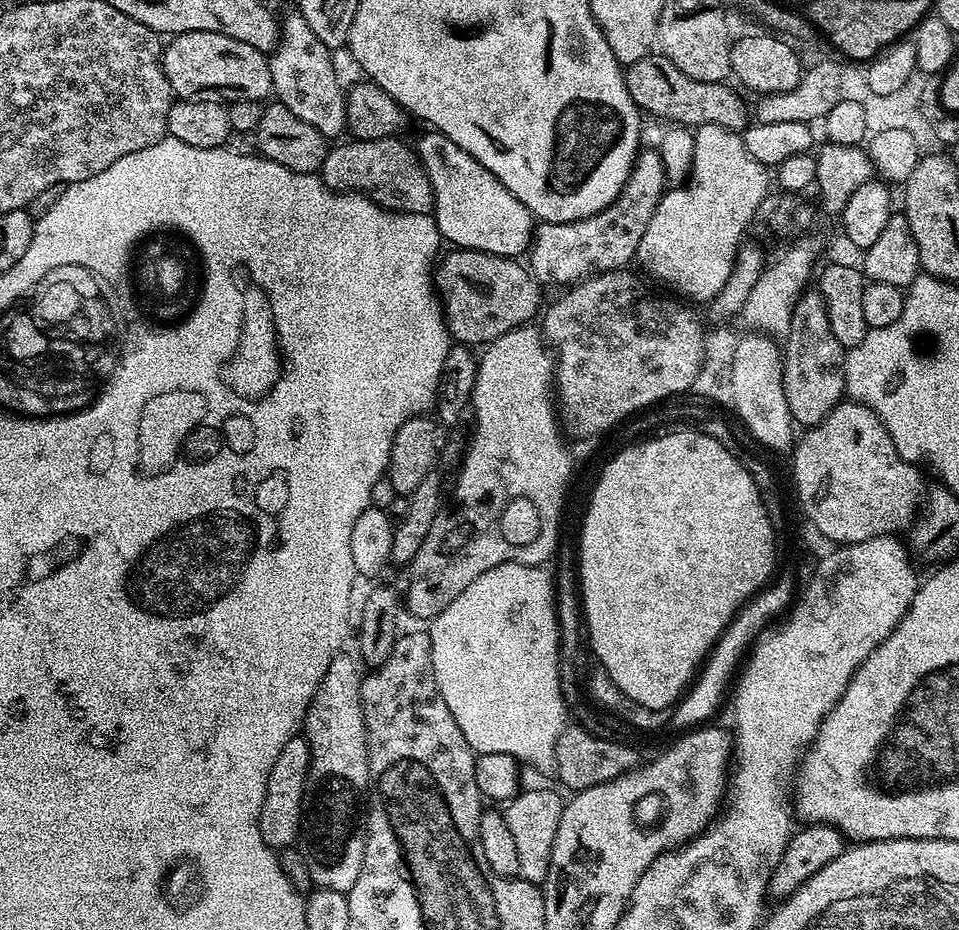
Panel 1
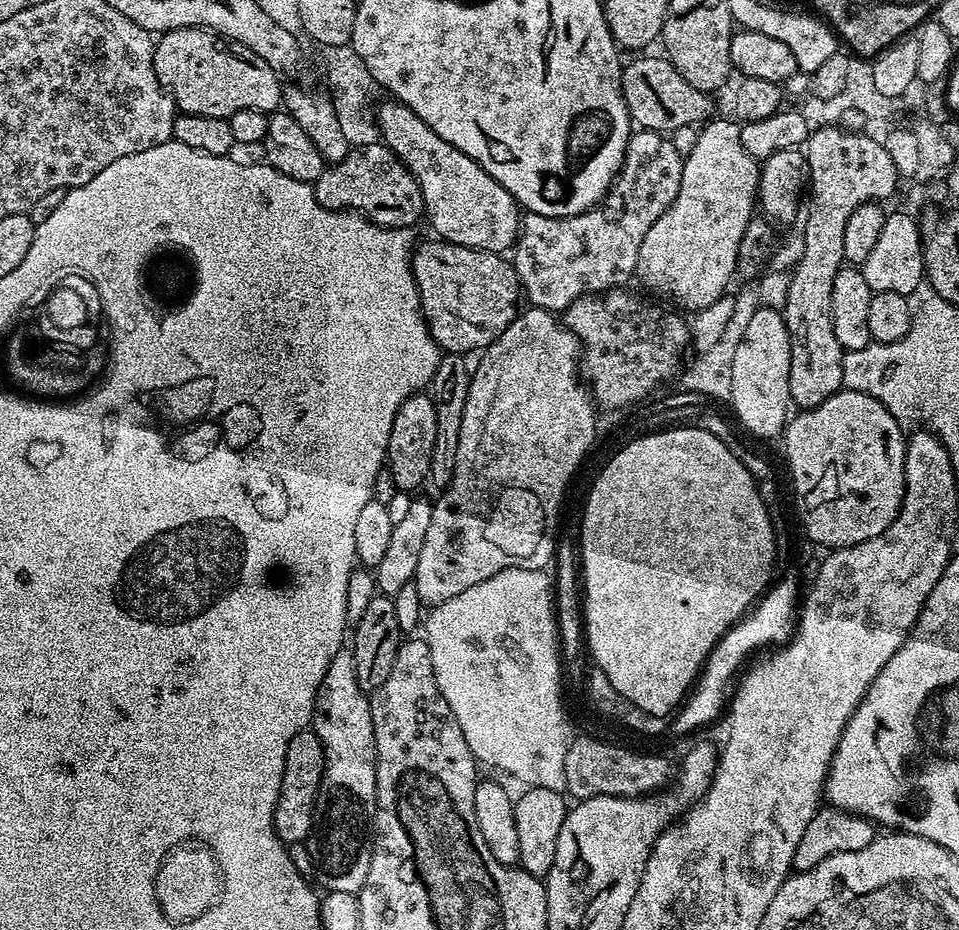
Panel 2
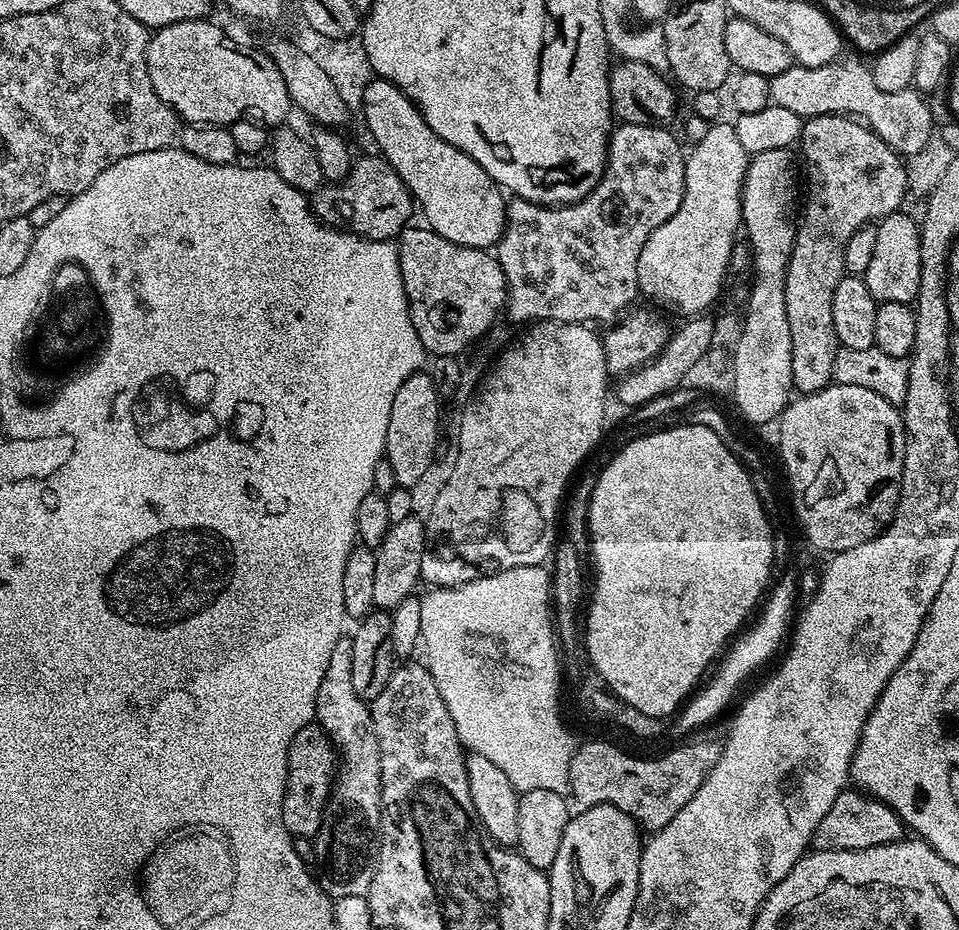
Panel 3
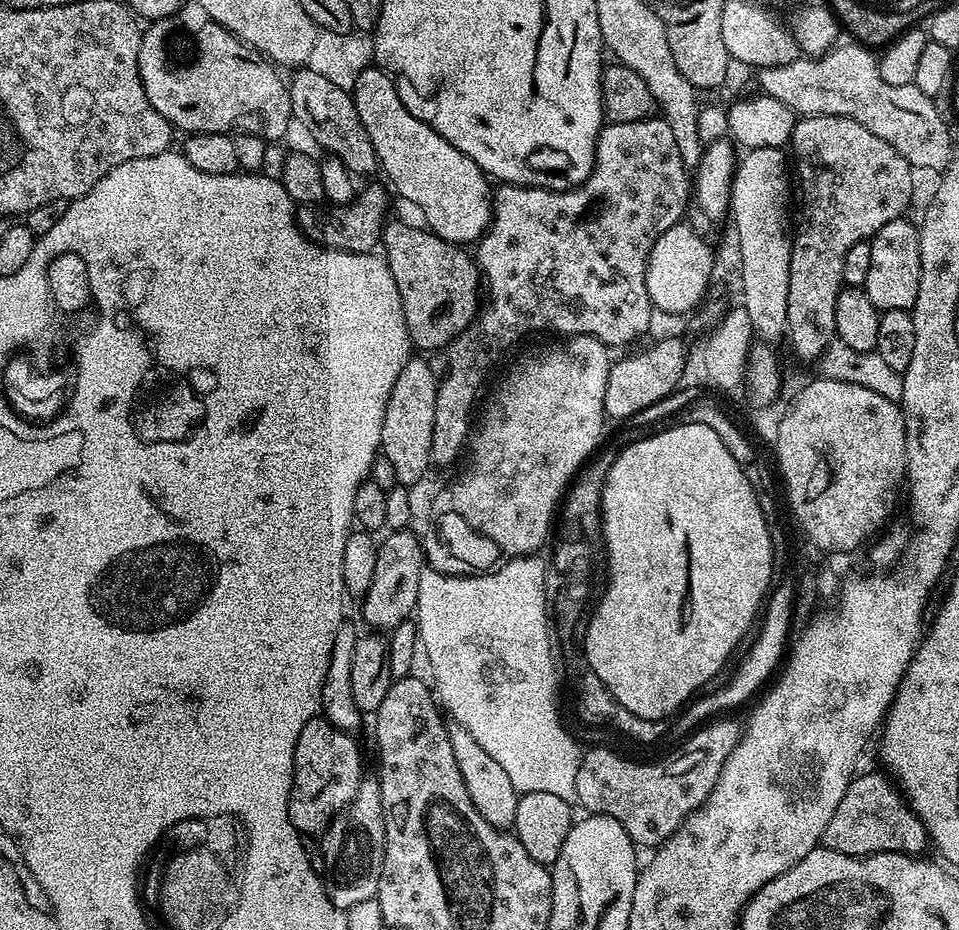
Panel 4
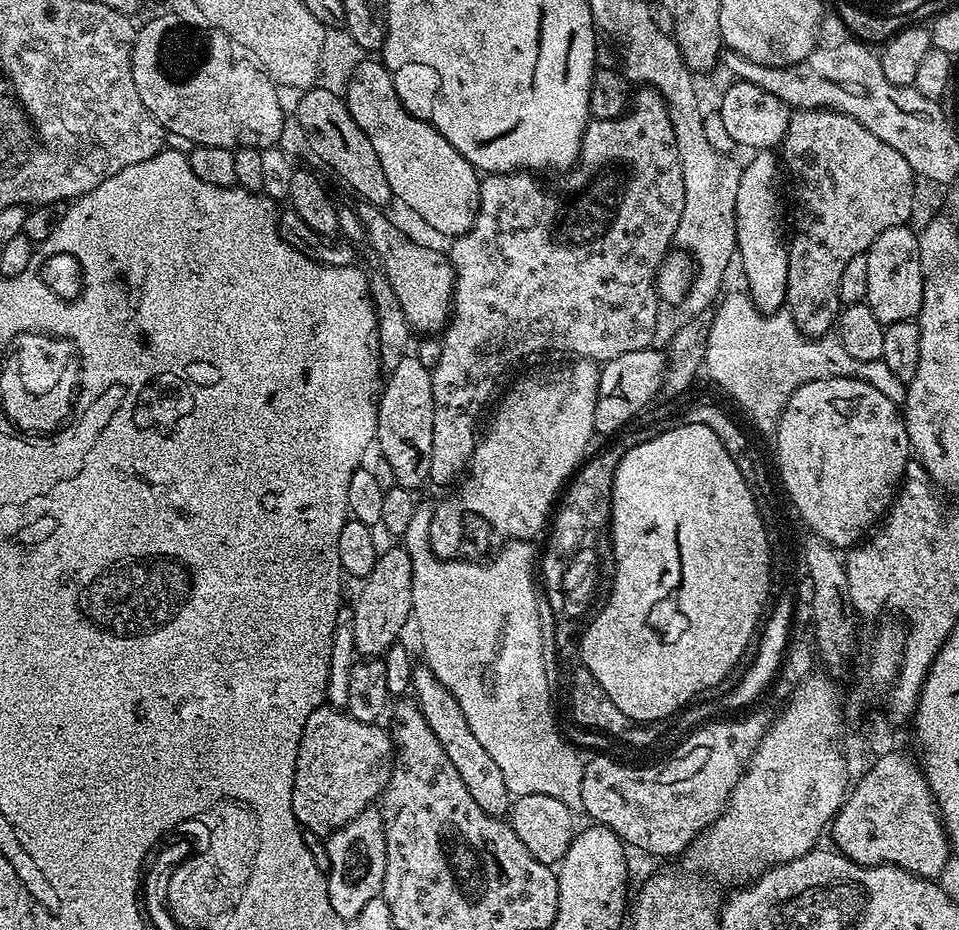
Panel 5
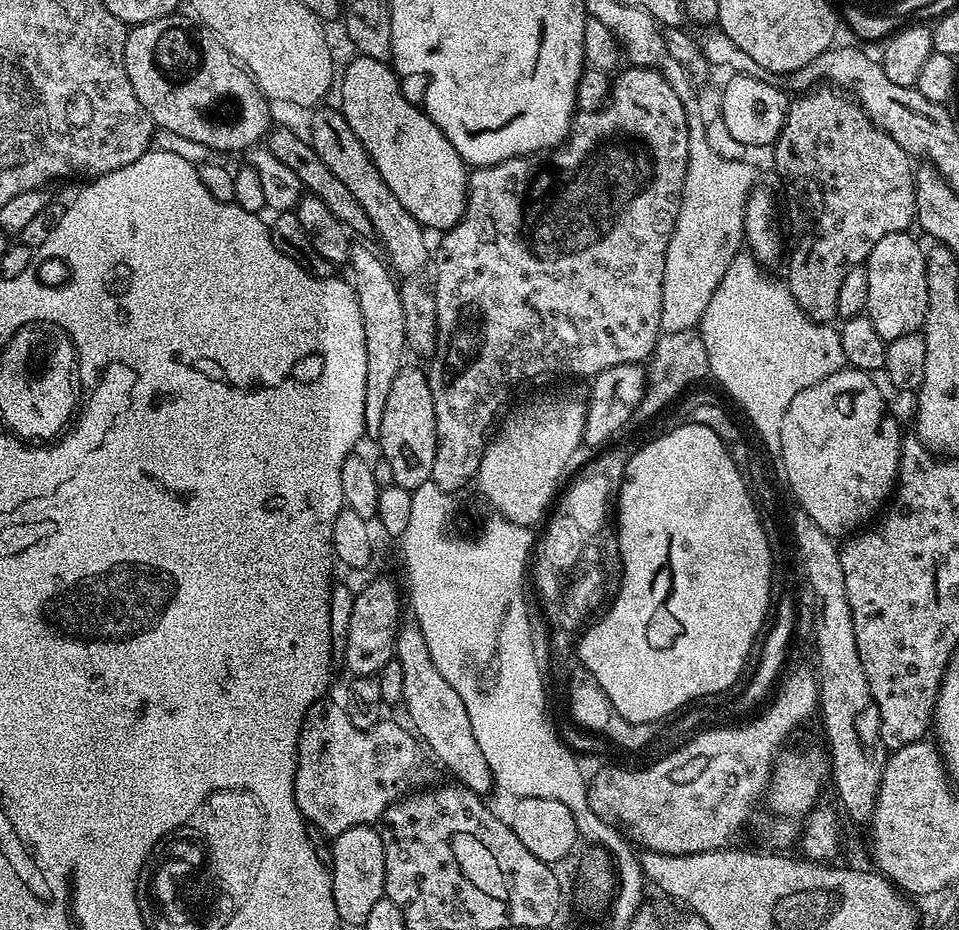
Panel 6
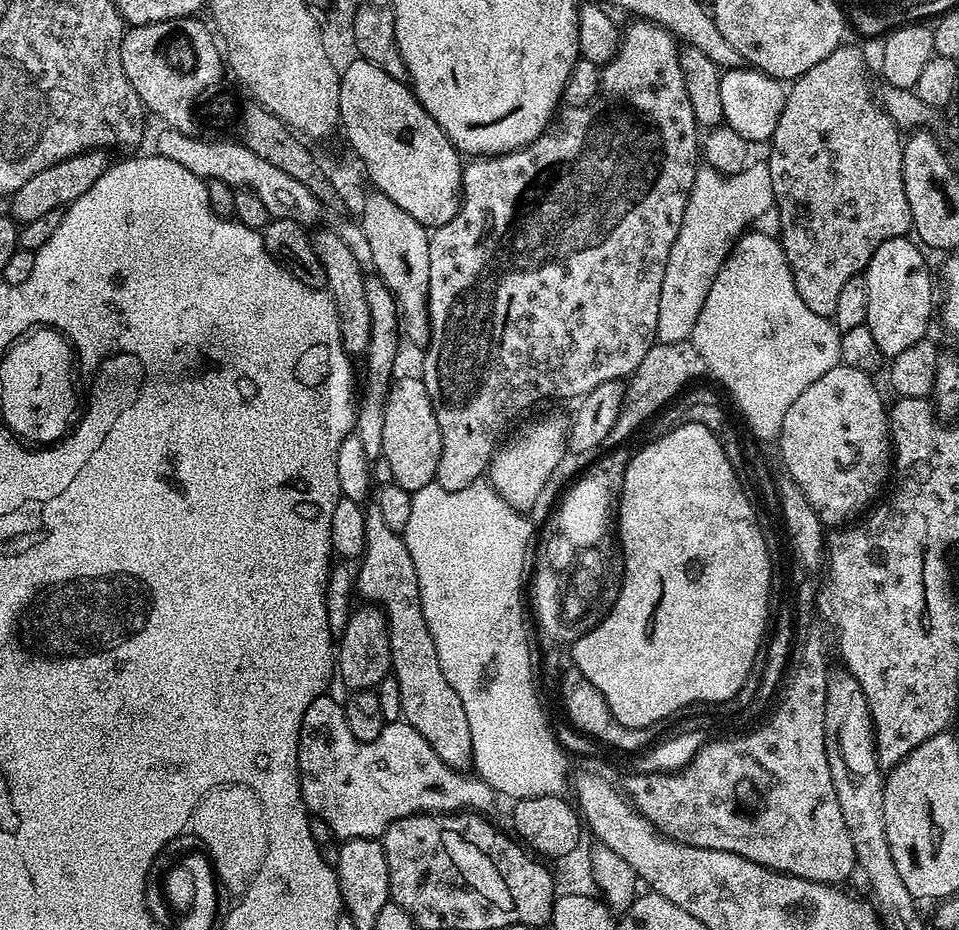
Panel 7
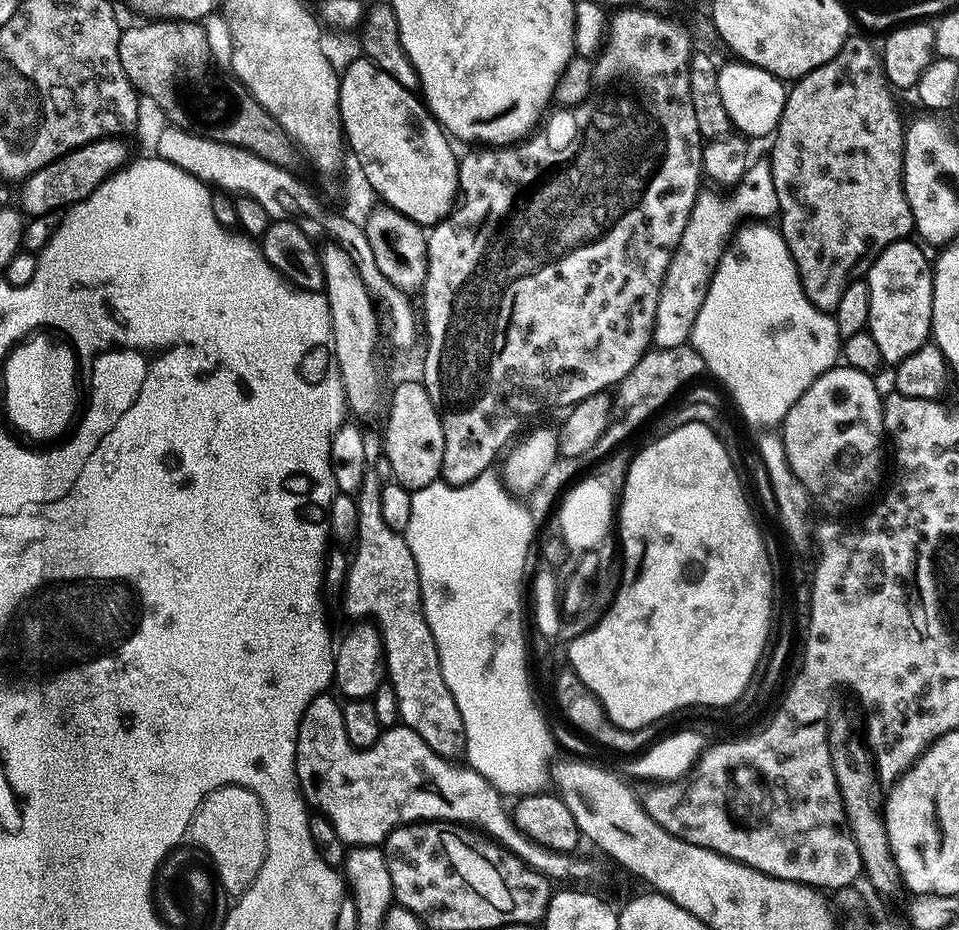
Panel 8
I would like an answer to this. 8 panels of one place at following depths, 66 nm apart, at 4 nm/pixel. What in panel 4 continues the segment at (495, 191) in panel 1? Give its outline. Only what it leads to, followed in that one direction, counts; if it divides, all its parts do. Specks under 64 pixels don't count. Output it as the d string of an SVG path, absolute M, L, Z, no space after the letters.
M369 66L362 70L356 87L351 89L354 106L373 143L379 167L388 175L387 183L424 215L423 223L443 240L461 246L479 241L492 221L494 188L489 177L462 150L446 142L427 119L419 120L404 105L392 80L395 79L383 68Z

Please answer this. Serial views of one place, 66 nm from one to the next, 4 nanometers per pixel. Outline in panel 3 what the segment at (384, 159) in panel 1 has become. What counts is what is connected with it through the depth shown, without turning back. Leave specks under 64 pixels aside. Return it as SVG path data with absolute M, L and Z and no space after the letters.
M373 154L361 160L359 157L344 180L321 186L311 197L310 207L322 224L339 226L368 240L392 240L409 227L414 201L411 190L402 178L398 178L394 166L390 166L383 156Z

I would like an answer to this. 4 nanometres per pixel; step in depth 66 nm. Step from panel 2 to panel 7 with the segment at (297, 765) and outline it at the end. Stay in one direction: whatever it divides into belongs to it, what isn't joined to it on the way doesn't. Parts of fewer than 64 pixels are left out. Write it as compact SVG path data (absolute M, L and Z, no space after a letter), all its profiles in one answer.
M325 694L310 702L310 710L302 718L300 741L298 742L298 766L300 767L300 789L304 805L313 817L326 822L326 826L341 841L361 836L367 840L383 837L384 831L398 818L415 816L418 812L462 812L488 814L492 808L494 793L485 780L464 770L446 766L438 754L426 742L414 726L406 722L385 723L374 742L358 742L344 717L344 705L338 699L331 700Z

